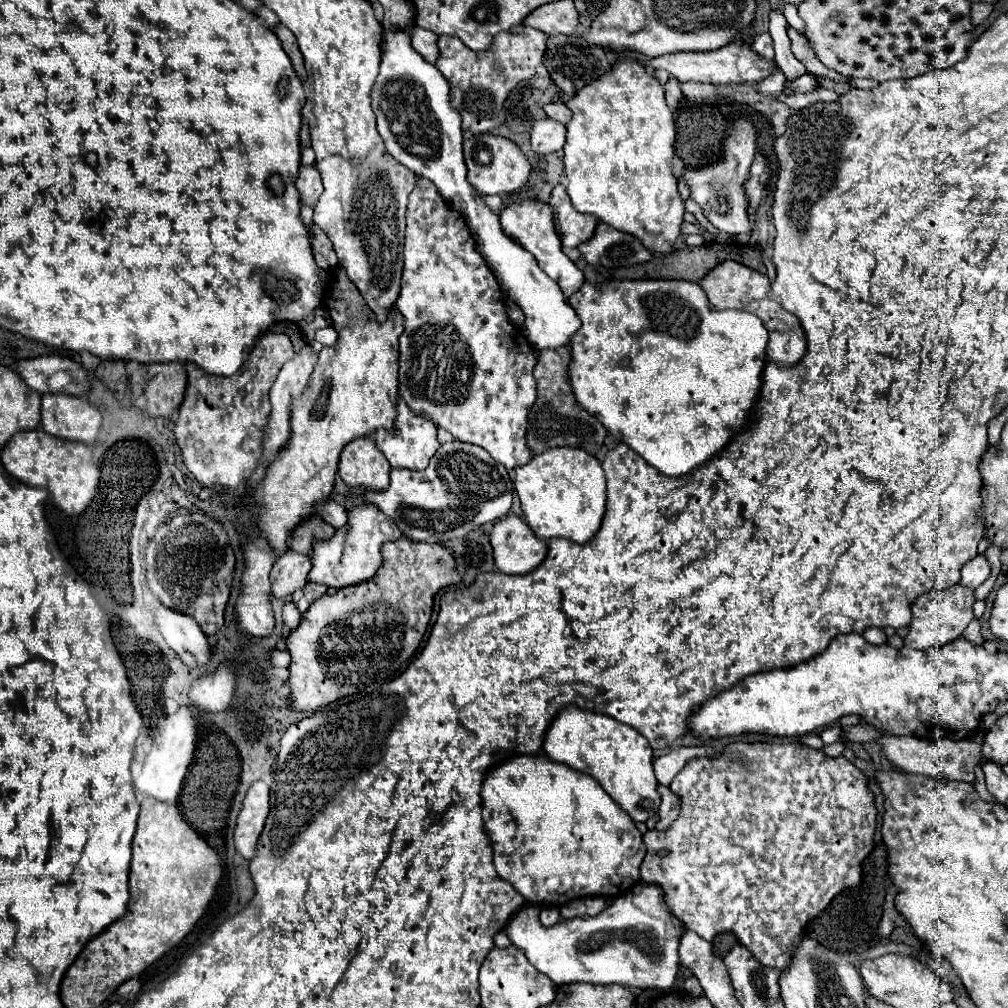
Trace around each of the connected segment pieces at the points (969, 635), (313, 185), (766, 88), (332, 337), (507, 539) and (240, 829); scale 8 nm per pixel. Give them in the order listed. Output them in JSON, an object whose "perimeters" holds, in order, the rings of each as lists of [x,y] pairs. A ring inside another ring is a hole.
{"perimeters":[[[[973,619],[973,621],[967,625],[967,629],[963,631],[963,637],[965,637],[967,641],[971,641],[973,645],[983,645],[983,637],[981,637],[981,623],[979,623],[979,619]]],[[[301,167],[295,187],[301,193],[301,203],[307,207],[315,207],[319,195],[323,193],[319,171],[315,167]]],[[[777,71],[777,73],[773,73],[771,77],[767,77],[765,81],[761,81],[761,83],[757,85],[757,89],[763,91],[767,97],[773,97],[773,99],[775,99],[777,93],[783,91],[783,81],[785,81],[783,71]]],[[[333,327],[317,329],[317,331],[315,331],[315,339],[321,341],[323,345],[333,345],[333,343],[337,343],[337,331],[335,331]]],[[[503,517],[491,531],[495,567],[501,573],[523,575],[537,569],[547,557],[547,541],[537,539],[529,525],[515,517]]],[[[255,781],[245,799],[243,807],[237,815],[237,825],[233,831],[237,853],[245,859],[255,855],[255,843],[263,831],[263,823],[269,811],[269,785],[265,781]]]]}

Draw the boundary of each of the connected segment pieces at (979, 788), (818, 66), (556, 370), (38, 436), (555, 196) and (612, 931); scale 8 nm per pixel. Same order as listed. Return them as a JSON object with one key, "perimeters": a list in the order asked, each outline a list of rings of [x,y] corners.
{"perimeters":[[[[981,763],[977,765],[977,771],[975,771],[975,791],[985,799],[985,801],[993,801],[991,799],[991,793],[987,793],[987,787],[985,787],[985,777],[983,777],[983,771],[981,771]]],[[[793,27],[789,29],[787,35],[789,35],[789,39],[791,39],[791,51],[793,51],[793,55],[807,67],[809,73],[813,73],[813,75],[817,75],[817,77],[827,77],[827,79],[837,81],[837,83],[849,83],[849,81],[851,81],[851,77],[843,77],[843,75],[839,75],[837,71],[825,67],[825,65],[817,59],[815,51],[813,51],[813,47],[811,47],[811,43],[807,41],[805,35],[797,33]]],[[[567,345],[539,351],[537,365],[533,371],[537,381],[537,401],[529,411],[529,423],[527,423],[527,445],[533,451],[533,455],[539,455],[549,447],[563,447],[563,445],[579,447],[585,449],[587,453],[597,453],[597,449],[603,445],[603,439],[607,435],[605,427],[575,403],[575,397],[567,381],[569,359],[571,359],[571,351]]],[[[43,429],[19,431],[13,435],[1,453],[1,463],[15,479],[23,481],[25,485],[49,489],[53,501],[67,515],[83,513],[99,491],[99,465],[93,461],[89,445],[53,437]]],[[[563,185],[553,187],[549,205],[553,207],[555,227],[565,247],[577,247],[579,243],[585,243],[587,239],[591,239],[597,225],[597,217],[575,211]]],[[[621,895],[611,907],[601,911],[595,917],[575,917],[575,919],[561,919],[553,927],[543,927],[539,923],[539,907],[525,903],[507,923],[503,929],[511,943],[527,953],[527,959],[545,973],[553,983],[567,985],[567,983],[593,983],[593,985],[611,985],[619,983],[623,987],[637,987],[637,989],[655,989],[655,991],[669,991],[675,987],[677,971],[679,971],[679,937],[683,931],[683,923],[675,919],[669,911],[667,917],[657,917],[641,911],[633,903],[633,895]]]]}

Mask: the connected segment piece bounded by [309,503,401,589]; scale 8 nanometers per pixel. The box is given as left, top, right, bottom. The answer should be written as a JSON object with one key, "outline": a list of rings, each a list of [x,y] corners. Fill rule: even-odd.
{"outline":[[[367,503],[355,505],[347,509],[347,515],[349,515],[347,523],[341,529],[335,529],[335,535],[331,539],[321,543],[317,541],[313,545],[313,553],[311,553],[313,567],[309,571],[309,581],[323,583],[331,589],[363,583],[371,579],[383,565],[383,555],[381,555],[383,543],[401,537],[401,531],[395,527],[395,523],[391,523],[391,519],[387,519],[387,515],[383,515],[375,505],[367,505]],[[349,525],[359,525],[359,527],[349,527]]]}

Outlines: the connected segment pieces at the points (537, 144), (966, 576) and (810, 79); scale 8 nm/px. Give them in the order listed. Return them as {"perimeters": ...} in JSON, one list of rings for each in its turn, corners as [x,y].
{"perimeters":[[[[551,119],[535,121],[531,129],[531,149],[541,155],[557,153],[565,145],[565,125],[555,123]]],[[[977,555],[975,559],[971,559],[963,569],[961,569],[961,585],[963,587],[971,587],[971,589],[977,589],[991,573],[991,567],[989,567],[989,561],[983,557],[983,555]]],[[[805,73],[805,75],[799,77],[797,81],[793,81],[793,89],[799,91],[799,93],[809,93],[809,91],[815,91],[815,89],[819,89],[819,87],[821,87],[821,83],[817,81],[817,77],[813,77],[813,75],[809,75],[809,73]]]]}

